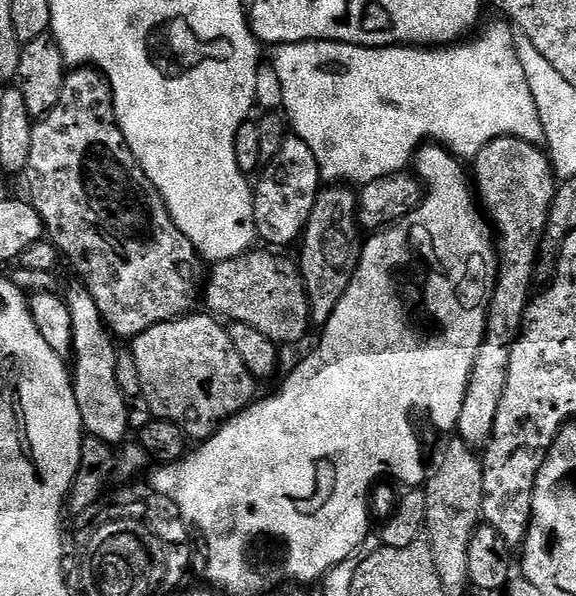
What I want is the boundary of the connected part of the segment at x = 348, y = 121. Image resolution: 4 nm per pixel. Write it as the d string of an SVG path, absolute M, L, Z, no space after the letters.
M501 22L502 24L494 24L487 30L483 36L478 36L475 40L470 40L467 44L454 44L451 48L393 48L387 46L385 48L363 48L361 44L338 44L335 40L307 40L305 44L283 44L277 49L278 52L272 59L272 65L276 74L279 76L280 86L283 87L283 102L282 108L286 116L290 119L293 135L300 137L304 142L311 147L312 154L315 155L316 162L319 166L319 174L321 179L330 186L361 186L372 182L376 178L384 178L393 172L403 171L411 163L412 155L416 152L423 142L433 142L451 152L459 158L474 158L477 152L484 147L486 143L500 136L514 136L516 139L522 139L526 143L541 145L545 141L544 126L540 122L540 114L536 110L536 102L532 98L532 90L528 90L528 78L524 78L524 66L520 66L520 58L514 49L514 38L516 35L515 29L509 23Z

